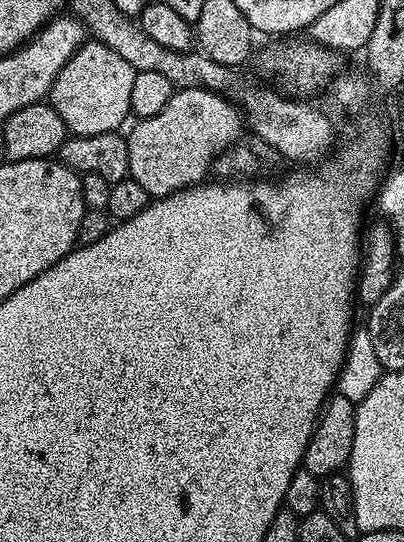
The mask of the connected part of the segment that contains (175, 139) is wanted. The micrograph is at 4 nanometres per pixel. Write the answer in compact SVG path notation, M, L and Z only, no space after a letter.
M180 88L165 102L161 114L142 117L139 125L126 133L130 179L141 182L153 198L204 183L215 159L245 132L244 113L225 97L208 88Z

